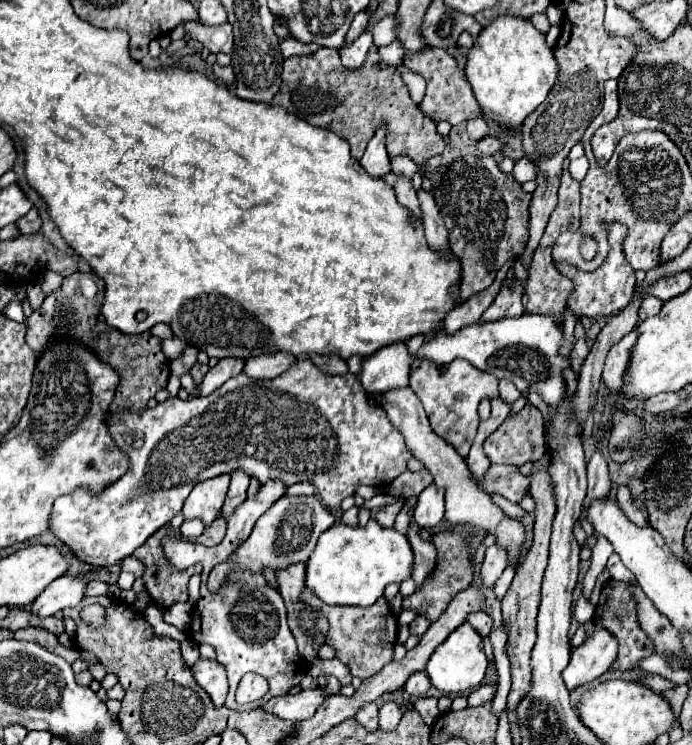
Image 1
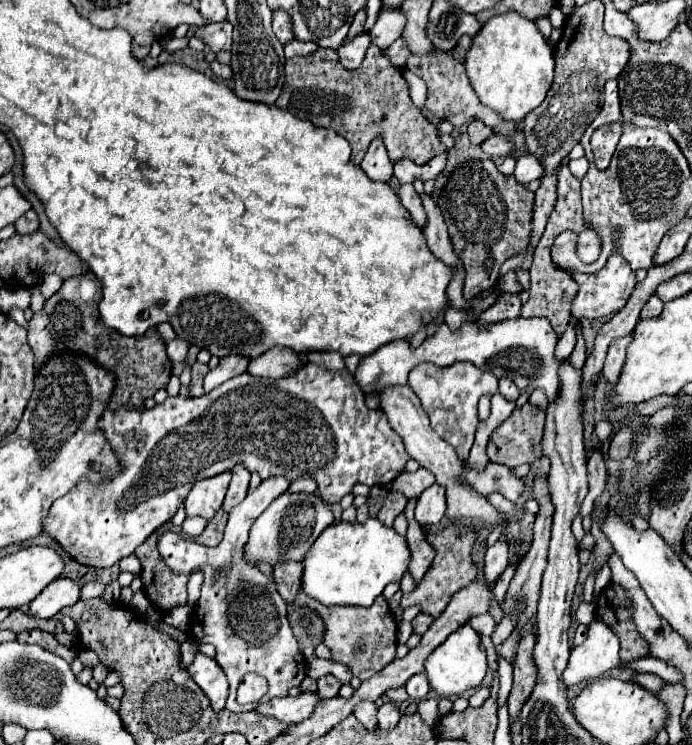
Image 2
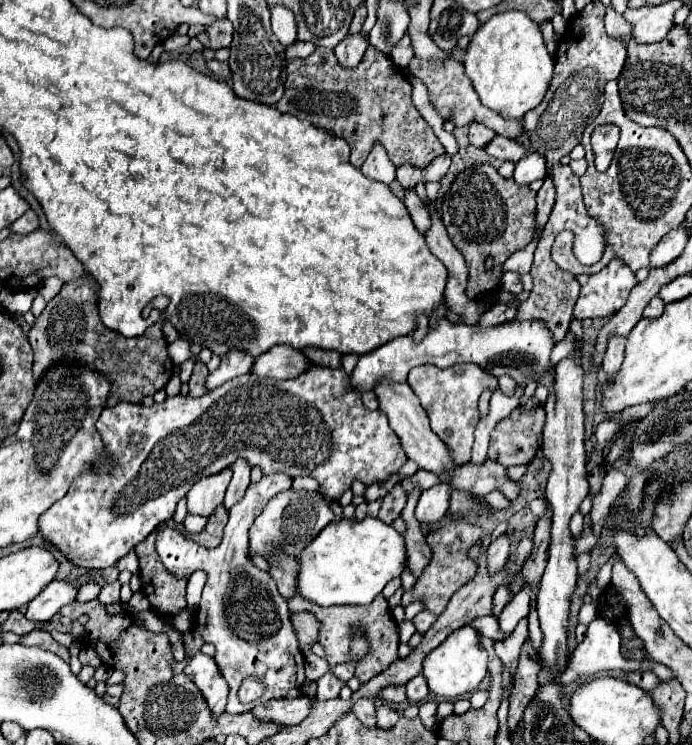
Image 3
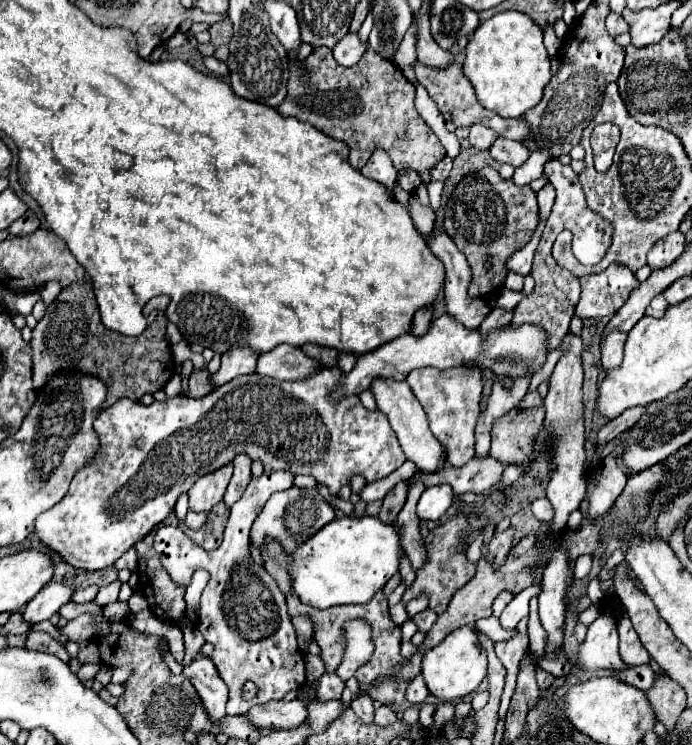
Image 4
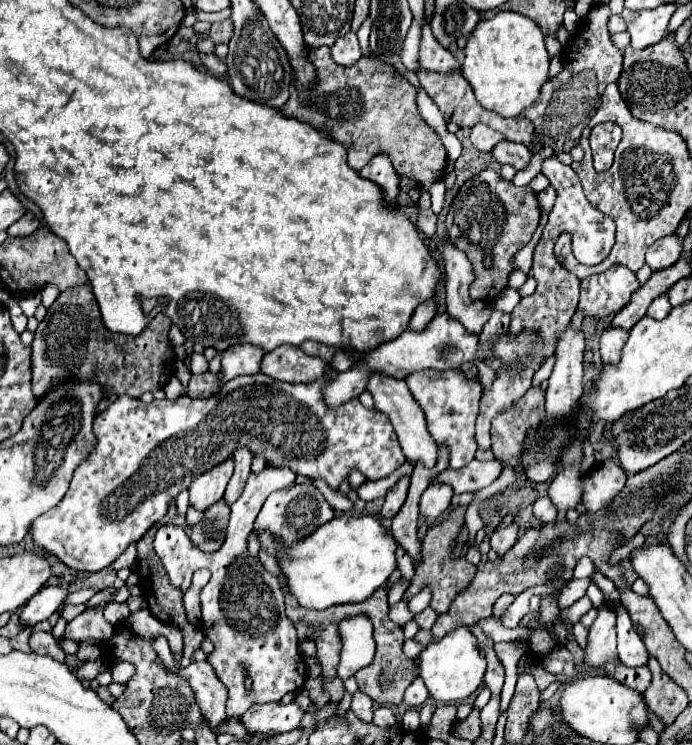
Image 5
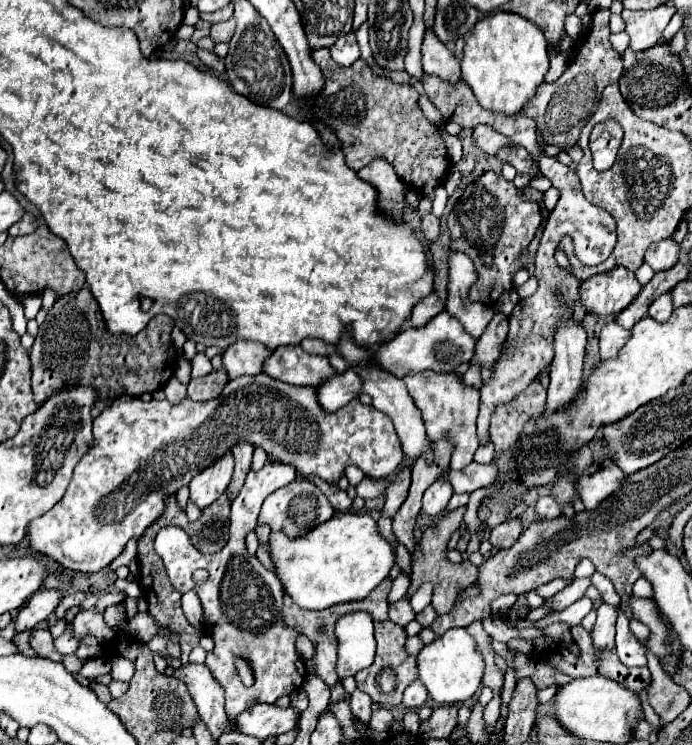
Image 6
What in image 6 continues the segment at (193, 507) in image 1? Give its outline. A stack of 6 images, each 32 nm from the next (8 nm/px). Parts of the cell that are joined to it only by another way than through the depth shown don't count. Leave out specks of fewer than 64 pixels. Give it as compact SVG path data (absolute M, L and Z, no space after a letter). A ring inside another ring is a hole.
M228 450L222 458L214 460L214 464L210 464L206 470L194 476L190 484L190 500L198 508L206 508L208 504L212 504L228 488L232 470L234 470L234 456Z

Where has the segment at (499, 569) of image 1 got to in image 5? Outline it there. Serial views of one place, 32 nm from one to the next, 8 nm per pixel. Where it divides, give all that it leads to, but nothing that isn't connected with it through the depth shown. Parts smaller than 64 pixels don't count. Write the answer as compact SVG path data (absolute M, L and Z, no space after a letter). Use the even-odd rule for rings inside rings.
M512 522L508 526L498 526L494 528L492 536L490 536L490 546L492 550L500 556L504 552L508 552L508 548L512 548L512 544L518 540L518 524Z

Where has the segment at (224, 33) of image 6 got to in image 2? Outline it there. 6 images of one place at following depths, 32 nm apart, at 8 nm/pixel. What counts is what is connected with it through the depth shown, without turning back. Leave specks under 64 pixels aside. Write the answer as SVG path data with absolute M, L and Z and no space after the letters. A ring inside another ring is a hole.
M224 20L224 22L214 22L214 24L208 24L208 26L200 26L196 30L196 38L204 40L208 44L208 48L214 50L214 52L230 50L230 44L232 44L230 22Z

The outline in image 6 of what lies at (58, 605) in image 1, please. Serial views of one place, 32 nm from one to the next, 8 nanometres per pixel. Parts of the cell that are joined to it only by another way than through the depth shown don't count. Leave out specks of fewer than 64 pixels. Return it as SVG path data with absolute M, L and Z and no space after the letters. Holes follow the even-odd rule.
M44 590L44 592L36 592L30 602L18 612L14 628L16 632L24 632L24 630L32 630L38 622L46 620L48 614L52 614L60 602L60 592L56 590Z

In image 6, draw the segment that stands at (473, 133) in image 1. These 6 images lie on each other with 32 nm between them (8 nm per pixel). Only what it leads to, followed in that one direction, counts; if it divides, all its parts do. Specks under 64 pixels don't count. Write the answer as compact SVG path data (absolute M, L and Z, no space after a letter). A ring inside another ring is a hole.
M478 126L474 130L474 140L476 140L476 146L490 156L496 156L500 148L514 146L512 140L508 140L506 136L502 136L500 132L496 132L494 128L488 128L488 126Z

